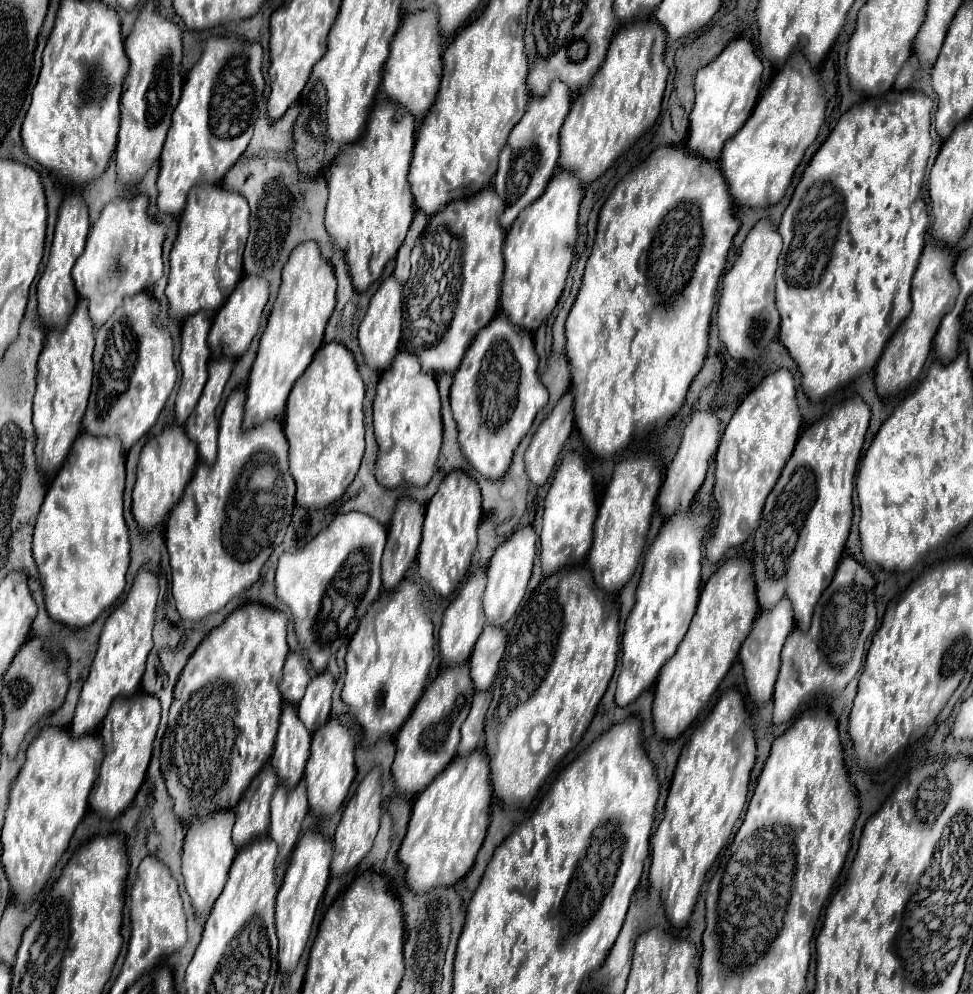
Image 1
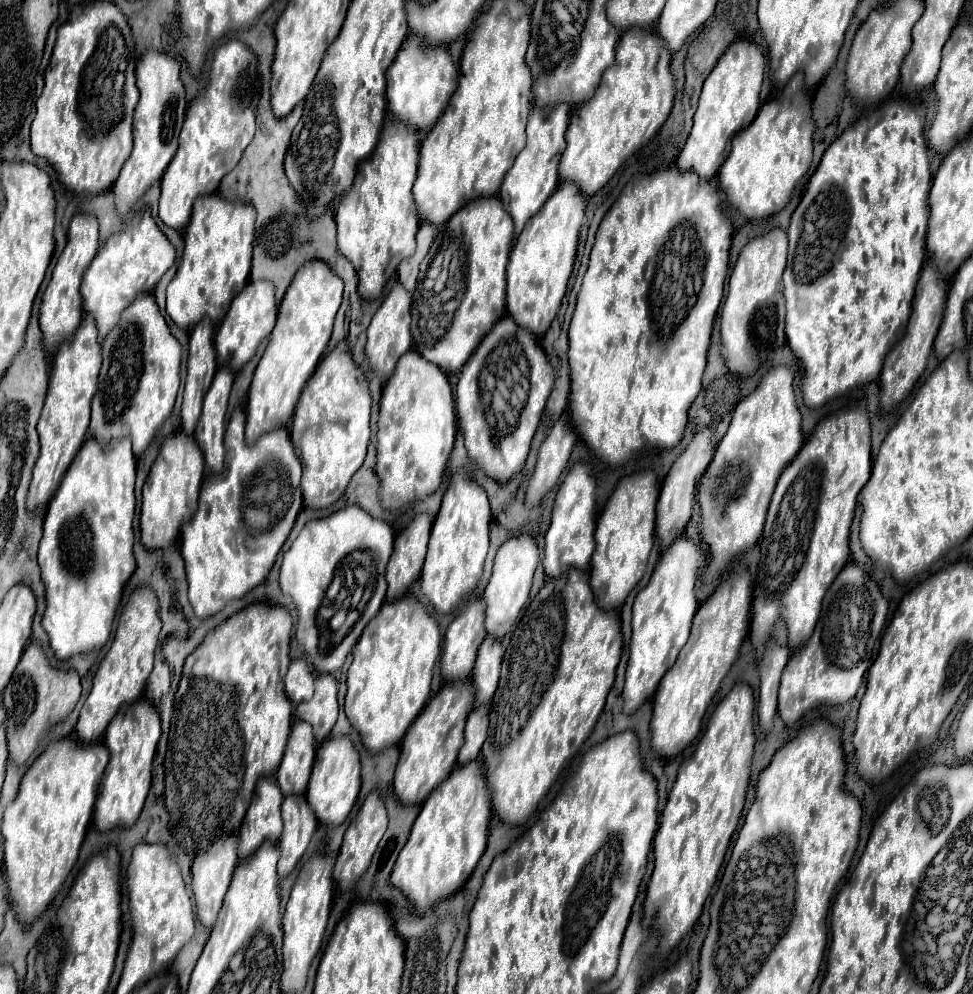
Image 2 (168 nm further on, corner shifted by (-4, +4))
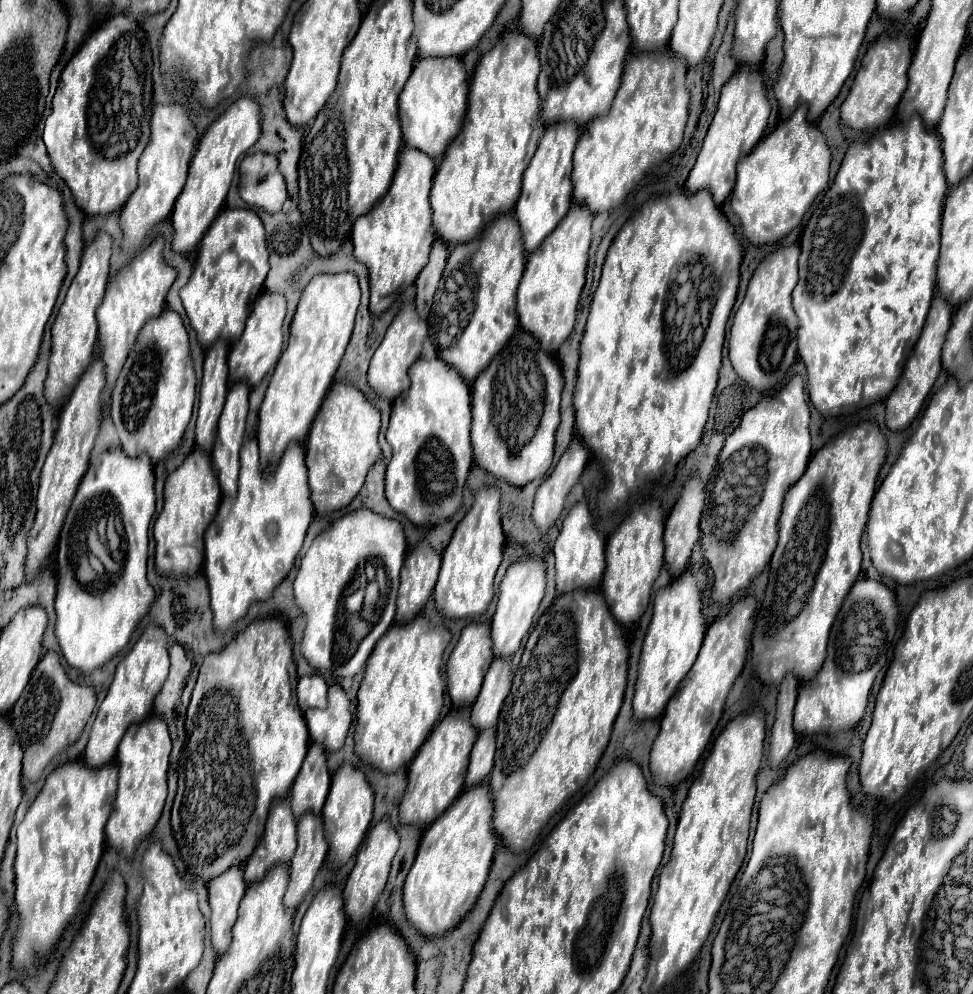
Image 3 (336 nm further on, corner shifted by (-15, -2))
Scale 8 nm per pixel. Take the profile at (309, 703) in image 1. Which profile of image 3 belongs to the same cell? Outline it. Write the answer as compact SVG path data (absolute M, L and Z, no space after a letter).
M340 684L328 688L328 706L326 708L310 708L304 712L310 738L316 744L322 744L326 752L338 752L344 746L346 734L350 730L352 714L348 694Z

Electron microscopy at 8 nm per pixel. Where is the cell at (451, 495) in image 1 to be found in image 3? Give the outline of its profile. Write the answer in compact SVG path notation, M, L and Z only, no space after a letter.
M480 488L474 496L474 504L456 526L456 532L442 554L442 568L438 584L434 588L436 608L446 618L470 618L480 616L488 610L494 598L494 576L502 562L504 532L500 524L500 490Z

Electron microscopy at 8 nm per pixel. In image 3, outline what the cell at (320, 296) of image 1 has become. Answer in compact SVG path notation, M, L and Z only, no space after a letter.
M352 272L314 276L304 288L298 310L290 326L288 346L282 352L268 384L258 416L258 446L264 468L276 468L290 442L308 438L312 420L326 398L344 350L350 342L356 310L360 306L360 286Z

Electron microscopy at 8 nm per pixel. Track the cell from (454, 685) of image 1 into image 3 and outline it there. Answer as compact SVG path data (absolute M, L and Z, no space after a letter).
M470 708L450 712L428 736L418 750L416 758L408 766L408 786L400 802L400 822L426 828L438 820L446 808L460 796L464 788L464 776L468 770L468 758L478 732L470 724Z

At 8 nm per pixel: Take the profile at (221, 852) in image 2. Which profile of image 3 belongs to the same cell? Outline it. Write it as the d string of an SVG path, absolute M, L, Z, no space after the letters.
M242 866L230 868L228 872L220 874L216 880L210 882L208 886L208 896L210 896L210 924L212 924L212 946L222 956L230 942L232 942L232 926L238 916L238 904L246 892L246 884L242 878Z

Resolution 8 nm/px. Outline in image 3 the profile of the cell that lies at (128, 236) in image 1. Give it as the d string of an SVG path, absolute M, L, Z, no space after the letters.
M156 238L150 246L146 246L126 268L122 268L118 272L118 276L114 280L110 280L106 294L104 294L104 302L100 304L96 318L98 318L98 352L102 356L102 362L106 366L106 386L102 392L102 402L104 402L104 410L102 410L102 428L100 428L100 436L96 440L96 448L94 448L94 460L98 458L100 452L108 450L108 448L116 448L120 446L118 434L114 430L112 418L110 418L110 396L112 396L112 388L116 384L116 378L120 376L120 368L124 366L124 360L128 358L128 352L132 348L132 344L136 342L136 336L140 332L140 328L150 320L160 316L160 312L164 310L164 298L168 288L174 284L176 280L176 270L172 270L162 256L162 246L164 240Z

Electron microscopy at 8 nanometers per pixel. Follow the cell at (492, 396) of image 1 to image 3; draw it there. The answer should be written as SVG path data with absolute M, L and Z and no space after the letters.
M524 330L516 332L514 338L496 354L492 364L476 378L472 388L472 448L474 462L506 480L512 486L526 486L538 476L544 476L554 458L554 432L560 424L560 394L562 394L562 372L550 354L546 354L538 342Z

